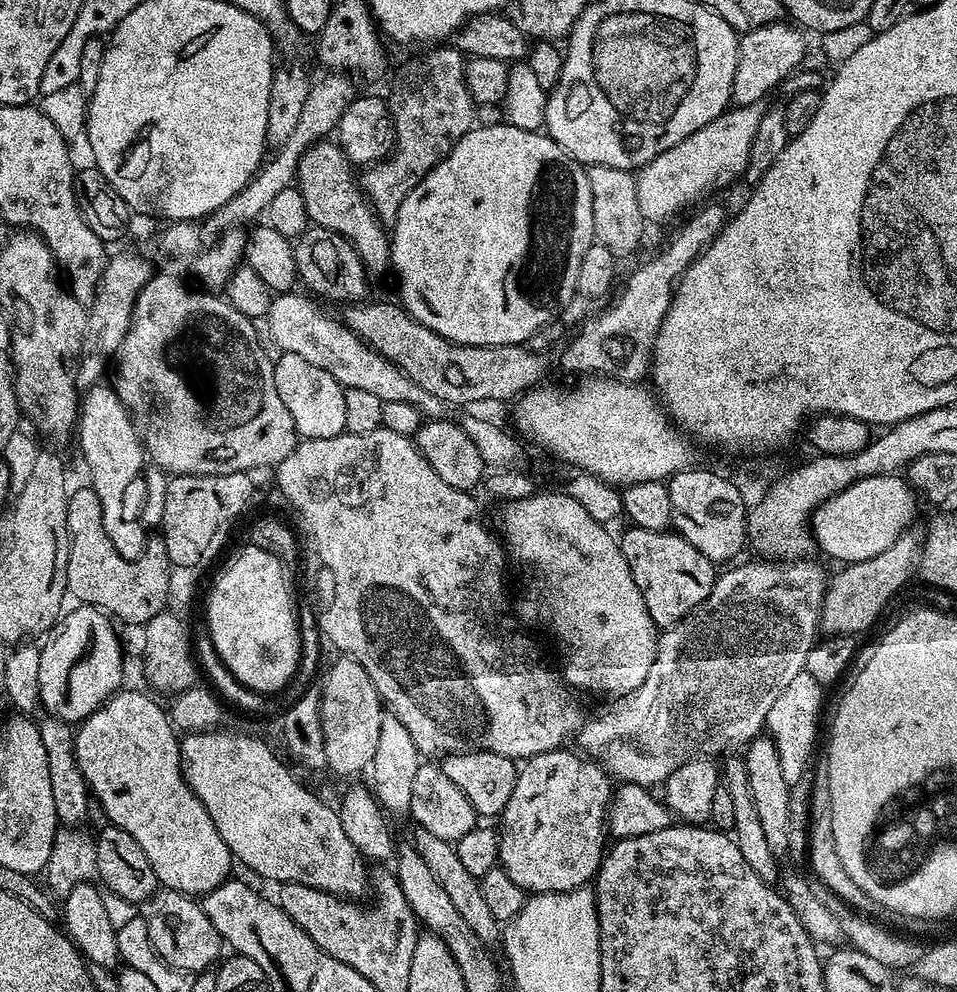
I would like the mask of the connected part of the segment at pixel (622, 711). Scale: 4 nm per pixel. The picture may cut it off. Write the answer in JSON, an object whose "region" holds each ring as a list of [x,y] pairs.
{"region":[[[797,558],[791,562],[756,562],[760,564],[740,564],[737,568],[729,567],[729,572],[721,571],[716,578],[715,586],[710,590],[708,597],[698,605],[691,614],[682,618],[672,628],[665,628],[656,637],[656,653],[654,654],[654,666],[650,666],[650,674],[646,674],[646,682],[638,686],[628,696],[623,697],[613,706],[609,712],[604,712],[601,716],[585,719],[580,726],[580,731],[575,733],[575,747],[589,760],[596,761],[609,777],[626,784],[640,784],[646,789],[651,789],[653,784],[664,784],[670,778],[670,774],[676,768],[682,766],[693,757],[701,754],[712,754],[710,752],[724,752],[727,748],[732,748],[735,744],[741,746],[761,735],[766,728],[766,714],[770,714],[770,706],[774,706],[774,701],[778,699],[778,694],[790,686],[793,678],[798,678],[798,674],[804,671],[806,654],[810,654],[812,645],[818,636],[820,620],[820,607],[824,601],[824,592],[828,589],[828,580],[824,572],[816,564],[811,564],[811,559]]]}

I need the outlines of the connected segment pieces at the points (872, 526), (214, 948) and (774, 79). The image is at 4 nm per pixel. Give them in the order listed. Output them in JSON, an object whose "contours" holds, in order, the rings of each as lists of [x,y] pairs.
{"contours":[[[[899,475],[871,476],[862,478],[851,484],[844,492],[831,496],[824,504],[819,504],[812,513],[810,532],[814,537],[815,547],[821,548],[828,556],[836,560],[844,560],[845,565],[857,564],[866,558],[874,558],[874,554],[882,554],[899,536],[909,531],[908,523],[916,512],[917,497],[906,487],[905,481]]],[[[160,890],[147,901],[147,908],[147,943],[151,944],[153,952],[161,956],[172,968],[199,974],[209,971],[221,959],[222,941],[218,930],[214,928],[214,922],[206,918],[206,914],[193,897],[185,896],[183,892]]],[[[788,22],[767,24],[743,33],[739,37],[740,61],[734,74],[732,104],[759,104],[771,88],[778,87],[780,83],[781,87],[801,67],[800,59],[804,56],[803,35],[805,33],[799,27]]]]}

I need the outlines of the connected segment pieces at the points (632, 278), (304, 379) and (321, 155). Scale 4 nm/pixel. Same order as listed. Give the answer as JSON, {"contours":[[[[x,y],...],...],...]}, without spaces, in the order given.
{"contours":[[[[712,204],[709,208],[701,207],[696,217],[665,246],[661,252],[653,254],[649,260],[644,260],[628,276],[620,297],[609,308],[601,310],[597,316],[592,316],[580,328],[580,333],[564,348],[564,368],[568,372],[580,371],[580,374],[593,376],[605,375],[609,378],[625,382],[640,382],[649,375],[652,350],[656,347],[656,335],[660,333],[662,318],[666,318],[666,310],[672,301],[672,293],[680,275],[692,265],[692,261],[704,251],[707,244],[724,229],[726,215],[718,205]]],[[[281,351],[275,357],[272,369],[274,370],[274,386],[278,386],[278,395],[282,397],[286,410],[290,410],[290,418],[296,427],[297,437],[313,440],[314,438],[334,438],[344,435],[346,431],[346,398],[343,385],[321,367],[306,362],[299,354]]],[[[325,138],[319,143],[311,144],[301,154],[295,183],[302,194],[302,202],[306,202],[306,214],[309,221],[315,227],[334,231],[348,240],[354,250],[357,251],[361,262],[364,263],[364,267],[369,273],[388,272],[392,263],[392,242],[389,229],[385,227],[375,210],[372,209],[372,205],[369,204],[368,198],[364,194],[364,189],[358,183],[357,173],[355,171],[352,173],[352,171],[354,171],[354,165],[349,160],[348,155],[340,149],[340,145]]]]}

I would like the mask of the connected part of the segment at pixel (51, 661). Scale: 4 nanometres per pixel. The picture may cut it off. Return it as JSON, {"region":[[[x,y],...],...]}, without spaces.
{"region":[[[89,604],[72,607],[76,608],[67,609],[43,637],[44,644],[39,645],[38,690],[40,708],[48,711],[49,717],[79,722],[121,691],[124,658],[107,612]]]}

